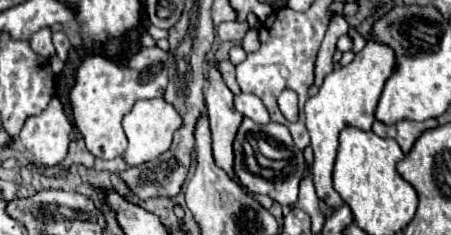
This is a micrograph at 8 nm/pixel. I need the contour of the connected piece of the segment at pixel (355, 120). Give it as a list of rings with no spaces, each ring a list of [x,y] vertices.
[[[368,41],[350,65],[334,69],[330,75],[326,75],[320,87],[320,93],[316,97],[310,97],[304,105],[306,129],[310,133],[310,147],[314,151],[314,163],[312,163],[314,187],[316,187],[318,199],[324,201],[330,209],[338,209],[344,205],[344,201],[332,187],[332,169],[338,153],[338,135],[346,125],[354,125],[362,131],[372,129],[374,111],[380,99],[382,87],[386,79],[392,75],[392,71],[394,71],[394,51],[388,45]]]

